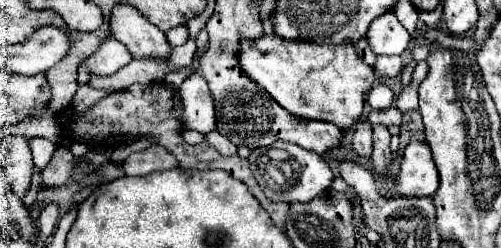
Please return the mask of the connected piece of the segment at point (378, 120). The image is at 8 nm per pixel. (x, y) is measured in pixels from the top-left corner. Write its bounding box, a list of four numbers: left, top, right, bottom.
[374,107,402,126]

